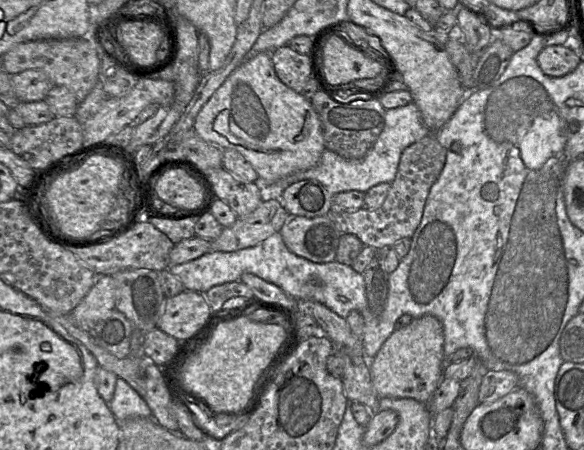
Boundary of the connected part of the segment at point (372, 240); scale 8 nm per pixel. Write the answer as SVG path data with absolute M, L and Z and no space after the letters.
M428 135L420 141L408 146L401 155L395 179L390 185L388 195L383 204L375 209L361 208L348 211L334 208L327 214L341 233L353 234L364 246L382 248L393 247L402 238L412 238L419 226L425 203L432 185L438 179L446 161L446 150L434 135Z

